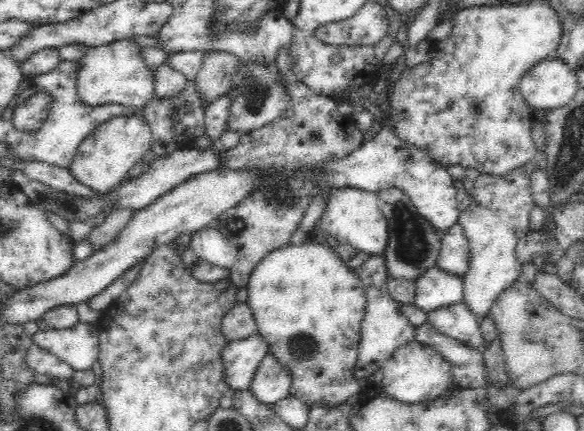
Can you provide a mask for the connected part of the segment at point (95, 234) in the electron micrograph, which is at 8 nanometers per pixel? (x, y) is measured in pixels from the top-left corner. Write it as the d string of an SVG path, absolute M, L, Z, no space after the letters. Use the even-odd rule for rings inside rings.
M115 210L104 217L102 223L92 227L88 235L88 243L93 252L100 250L104 245L115 241L115 238L133 217L135 210Z

